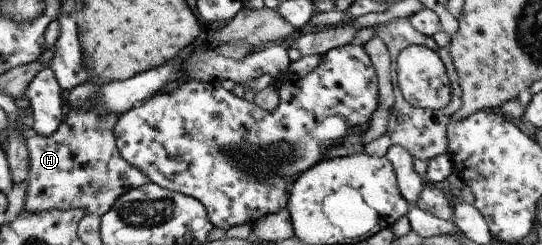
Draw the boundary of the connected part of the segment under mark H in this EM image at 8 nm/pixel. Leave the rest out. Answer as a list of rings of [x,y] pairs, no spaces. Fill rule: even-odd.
[[[91,80],[76,86],[67,94],[68,112],[66,120],[61,123],[53,135],[40,136],[34,127],[24,126],[22,136],[26,140],[26,148],[29,154],[28,188],[26,192],[26,204],[24,212],[36,214],[36,212],[50,212],[53,210],[76,210],[82,208],[86,215],[99,216],[106,214],[113,204],[125,195],[140,186],[147,187],[150,183],[149,176],[139,168],[134,168],[129,161],[118,152],[116,137],[113,135],[114,126],[122,114],[109,112],[106,104],[92,108],[94,96],[100,92],[100,83]]]

